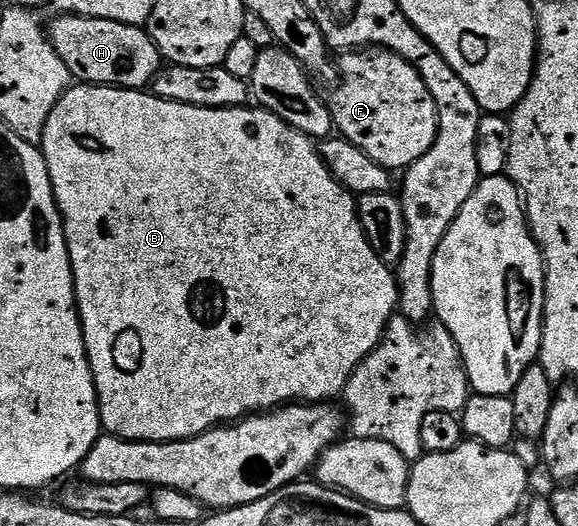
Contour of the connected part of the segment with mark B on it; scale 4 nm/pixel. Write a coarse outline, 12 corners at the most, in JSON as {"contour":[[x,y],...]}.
{"contour":[[270,110],[40,149],[107,434],[326,404],[399,309]]}

